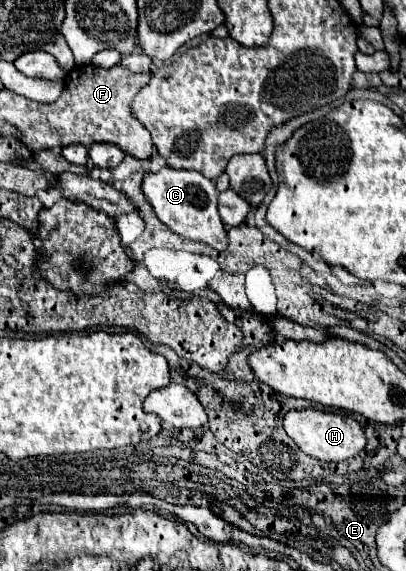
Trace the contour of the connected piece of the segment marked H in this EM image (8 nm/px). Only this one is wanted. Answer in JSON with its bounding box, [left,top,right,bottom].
[283,409,367,461]

